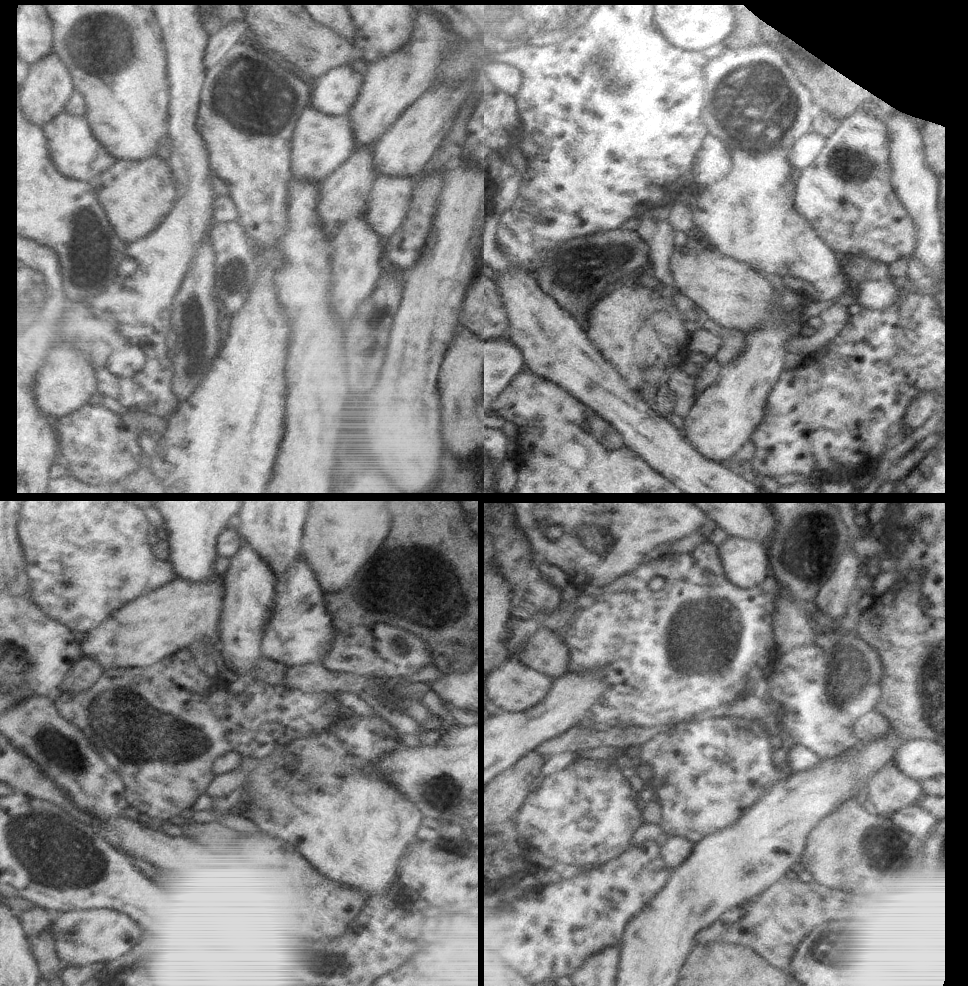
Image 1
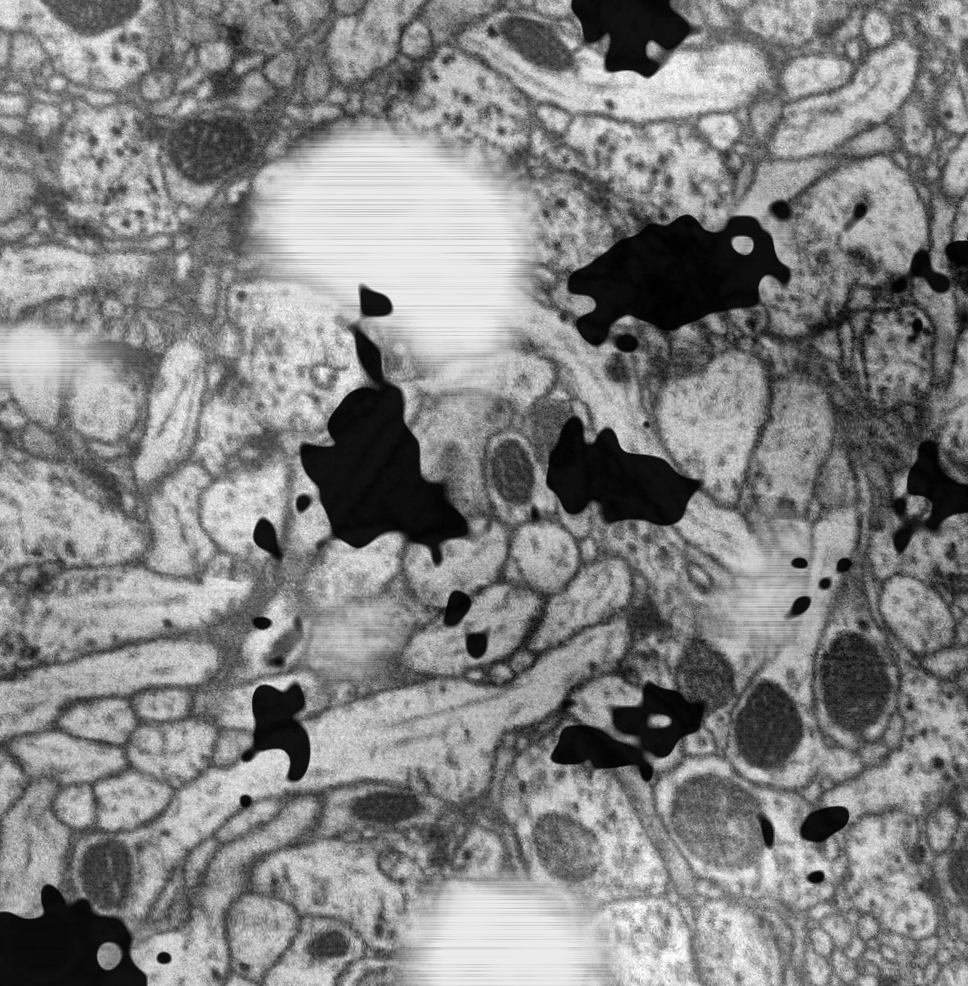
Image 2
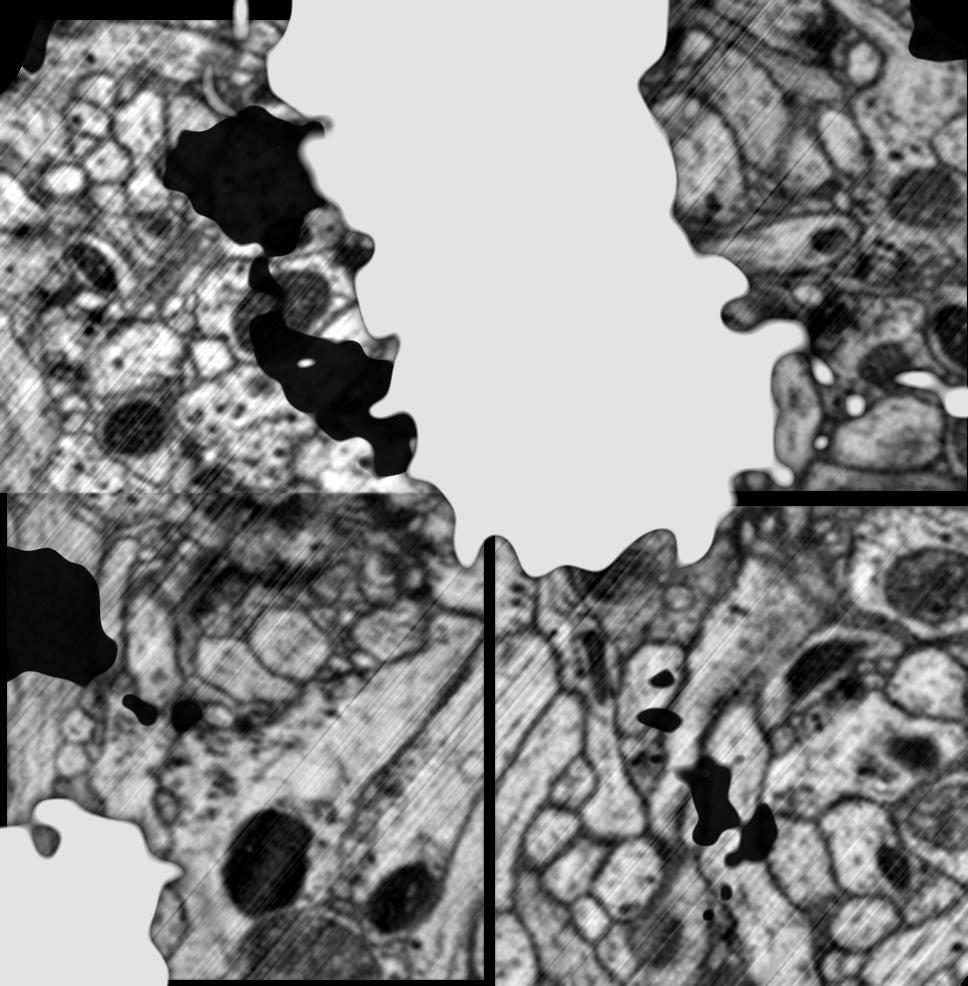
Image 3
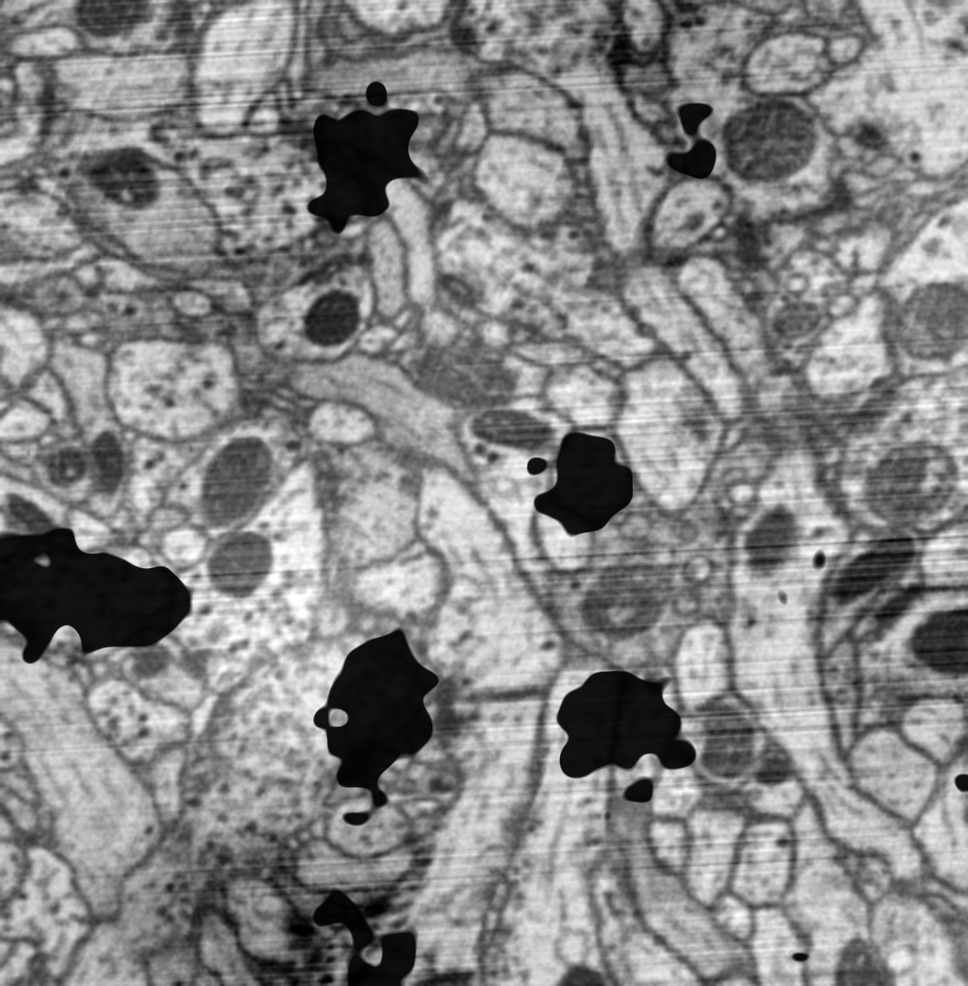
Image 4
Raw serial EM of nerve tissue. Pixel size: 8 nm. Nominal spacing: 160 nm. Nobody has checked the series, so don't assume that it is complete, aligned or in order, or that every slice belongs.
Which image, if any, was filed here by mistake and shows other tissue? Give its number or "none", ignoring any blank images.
none

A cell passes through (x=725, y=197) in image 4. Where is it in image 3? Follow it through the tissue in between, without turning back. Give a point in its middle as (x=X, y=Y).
(x=796, y=244)

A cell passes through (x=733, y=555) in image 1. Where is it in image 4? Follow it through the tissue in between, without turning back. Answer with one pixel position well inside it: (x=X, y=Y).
(x=182, y=547)

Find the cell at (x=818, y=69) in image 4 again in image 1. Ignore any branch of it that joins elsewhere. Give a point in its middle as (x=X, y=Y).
(x=83, y=936)

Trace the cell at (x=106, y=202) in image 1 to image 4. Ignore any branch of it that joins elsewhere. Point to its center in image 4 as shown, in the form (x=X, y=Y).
(x=901, y=779)

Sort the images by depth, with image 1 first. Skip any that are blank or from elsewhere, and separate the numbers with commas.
1, 2, 3, 4

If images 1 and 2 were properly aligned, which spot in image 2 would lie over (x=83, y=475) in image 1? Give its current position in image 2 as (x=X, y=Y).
(x=514, y=852)

